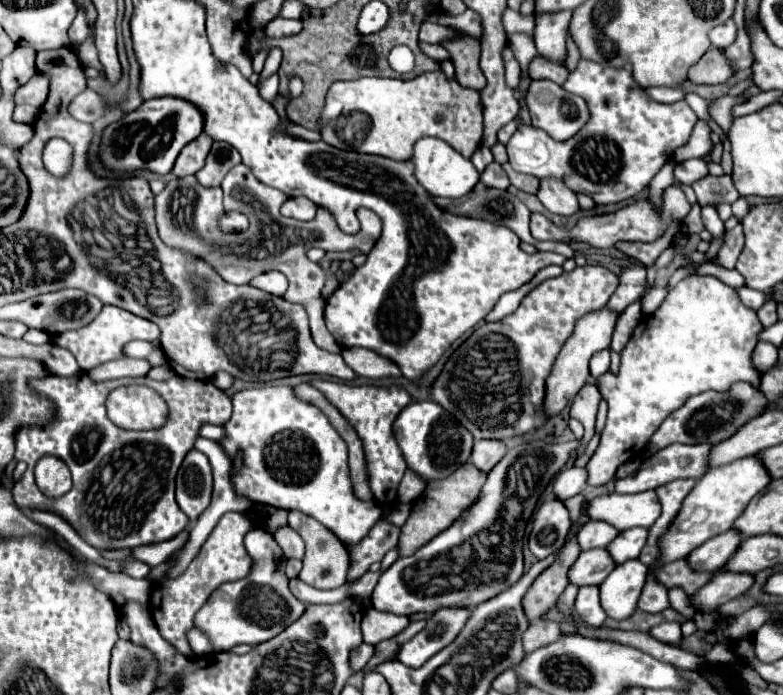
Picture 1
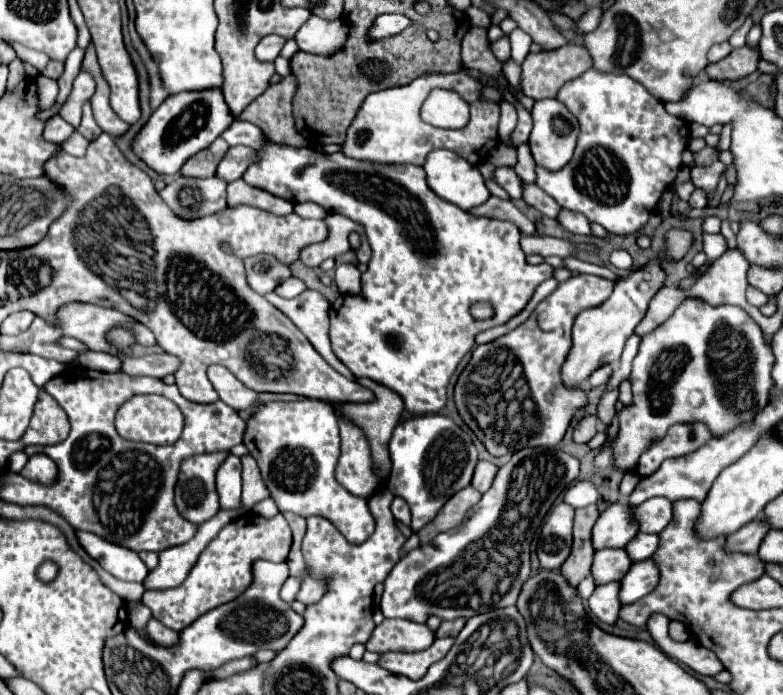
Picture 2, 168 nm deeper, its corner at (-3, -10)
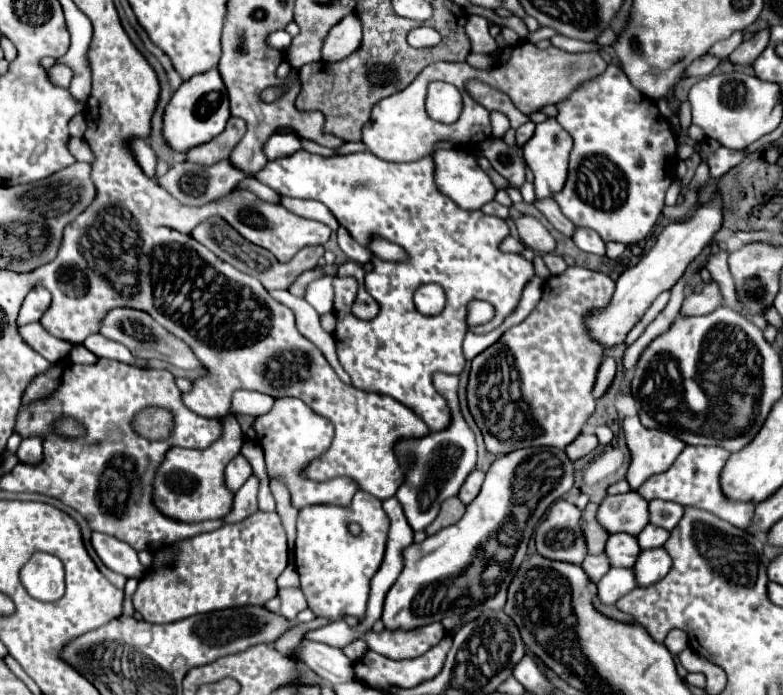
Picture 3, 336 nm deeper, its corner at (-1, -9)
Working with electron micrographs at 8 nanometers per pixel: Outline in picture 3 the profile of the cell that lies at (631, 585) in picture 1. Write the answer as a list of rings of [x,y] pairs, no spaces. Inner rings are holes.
[[[655,547],[655,549],[641,551],[633,569],[637,573],[639,587],[647,587],[663,579],[669,573],[669,567],[671,567],[669,553],[663,547]]]

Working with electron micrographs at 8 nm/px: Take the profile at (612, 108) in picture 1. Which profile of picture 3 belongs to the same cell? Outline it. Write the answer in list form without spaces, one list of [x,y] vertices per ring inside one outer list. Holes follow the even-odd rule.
[[[613,63],[603,75],[599,75],[599,79],[593,79],[593,83],[583,83],[583,87],[575,89],[571,93],[571,99],[557,105],[557,109],[559,125],[565,127],[573,137],[569,177],[563,191],[555,195],[555,201],[559,203],[563,215],[577,227],[597,231],[605,243],[617,241],[633,245],[643,241],[657,223],[663,209],[665,191],[675,179],[677,141],[669,129],[667,119],[659,113],[657,105],[651,99],[643,97],[629,83],[627,75]]]

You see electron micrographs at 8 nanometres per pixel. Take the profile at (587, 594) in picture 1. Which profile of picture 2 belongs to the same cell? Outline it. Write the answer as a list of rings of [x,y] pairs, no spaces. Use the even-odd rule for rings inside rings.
[[[619,584],[597,586],[595,592],[591,594],[591,598],[587,600],[593,616],[605,624],[613,624],[619,618],[621,604],[617,600],[617,592],[619,592]]]

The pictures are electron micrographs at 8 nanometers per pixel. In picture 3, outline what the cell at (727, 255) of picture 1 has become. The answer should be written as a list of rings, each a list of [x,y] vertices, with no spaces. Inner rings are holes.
[[[709,283],[705,285],[699,293],[691,293],[685,297],[683,307],[681,307],[681,315],[683,317],[693,317],[693,315],[707,315],[713,309],[717,309],[721,305],[721,293],[717,283]]]

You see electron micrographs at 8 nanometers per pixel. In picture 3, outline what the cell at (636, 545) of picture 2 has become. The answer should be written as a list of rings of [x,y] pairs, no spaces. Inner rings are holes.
[[[647,525],[639,535],[639,545],[641,549],[653,549],[653,547],[663,547],[665,541],[669,539],[669,531],[663,527],[655,527],[655,525]]]

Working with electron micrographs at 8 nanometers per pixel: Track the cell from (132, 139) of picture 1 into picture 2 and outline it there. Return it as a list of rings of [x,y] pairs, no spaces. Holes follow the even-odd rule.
[[[181,92],[169,96],[151,114],[149,122],[137,132],[135,140],[131,142],[131,150],[157,174],[177,174],[187,158],[207,148],[231,122],[233,116],[221,92]]]

